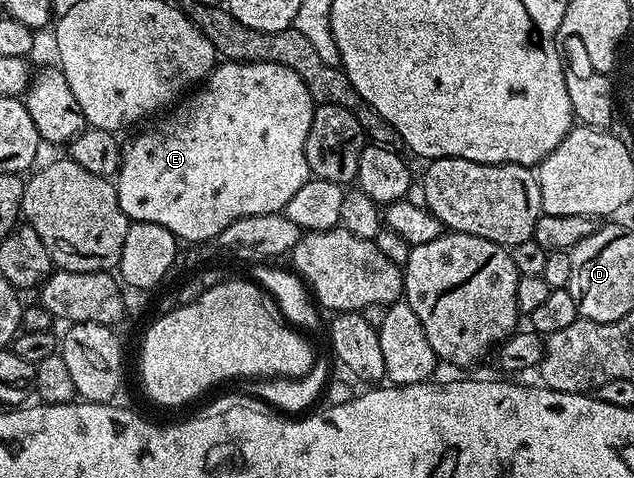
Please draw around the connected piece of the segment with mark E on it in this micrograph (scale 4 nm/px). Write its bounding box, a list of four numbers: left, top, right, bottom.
[115,60,314,242]

